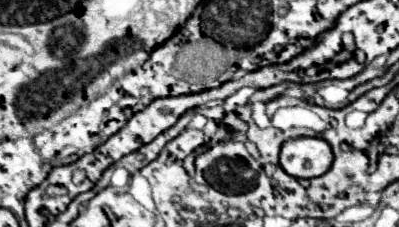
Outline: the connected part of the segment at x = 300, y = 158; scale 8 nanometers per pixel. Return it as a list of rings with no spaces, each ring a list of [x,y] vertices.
[[[298,137],[282,145],[280,165],[294,177],[320,177],[334,161],[330,145],[320,137]]]

